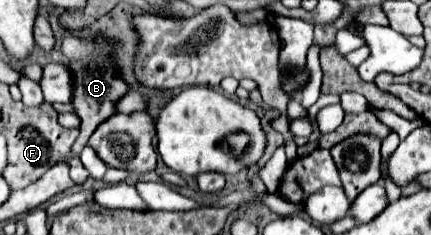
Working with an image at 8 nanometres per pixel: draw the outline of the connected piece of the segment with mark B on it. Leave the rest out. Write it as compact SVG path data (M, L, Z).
M64 31L62 33L62 51L68 57L66 65L74 71L74 81L76 81L76 89L74 89L74 113L80 115L82 123L80 123L80 135L74 143L74 153L80 153L82 147L88 143L88 137L92 135L94 127L98 127L98 123L102 123L102 119L108 119L114 113L114 101L124 95L128 91L128 87L124 85L124 81L120 77L116 77L112 63L108 61L108 53L110 47L102 41L102 39L80 39L74 33Z

